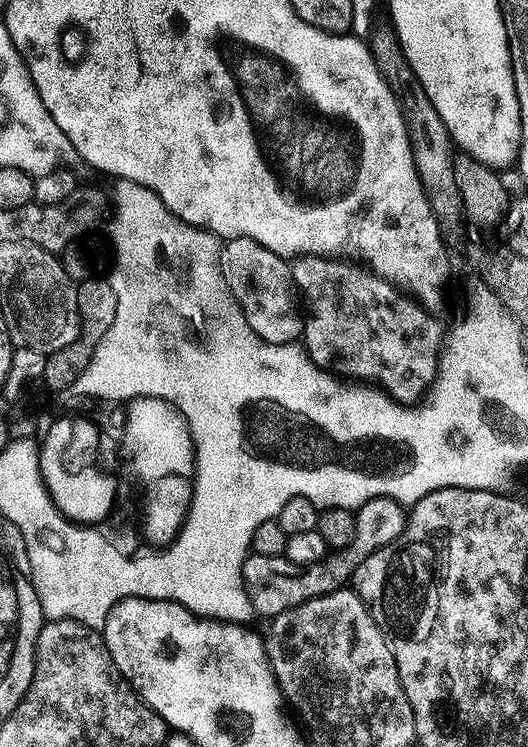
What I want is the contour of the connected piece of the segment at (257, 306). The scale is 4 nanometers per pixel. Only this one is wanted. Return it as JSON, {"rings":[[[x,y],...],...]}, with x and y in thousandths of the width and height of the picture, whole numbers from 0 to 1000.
{"rings":[[[453,316],[422,328],[420,352],[432,386],[455,406],[455,414],[462,416],[466,431],[473,431],[481,447],[513,461],[549,461],[570,454],[578,424],[553,371],[553,356],[540,344],[481,324],[481,319]]]}

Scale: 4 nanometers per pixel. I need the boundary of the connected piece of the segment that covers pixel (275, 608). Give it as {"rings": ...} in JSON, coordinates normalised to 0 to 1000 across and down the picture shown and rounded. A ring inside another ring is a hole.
{"rings":[[[708,667],[682,680],[672,681],[674,703],[670,723],[653,734],[623,738],[614,748],[598,755],[559,755],[536,744],[472,743],[462,752],[462,787],[477,807],[479,821],[487,826],[513,827],[580,806],[587,801],[616,798],[638,793],[665,778],[686,752],[701,747],[723,731],[739,731],[754,715],[761,715],[769,695],[767,676],[735,667]]]}

